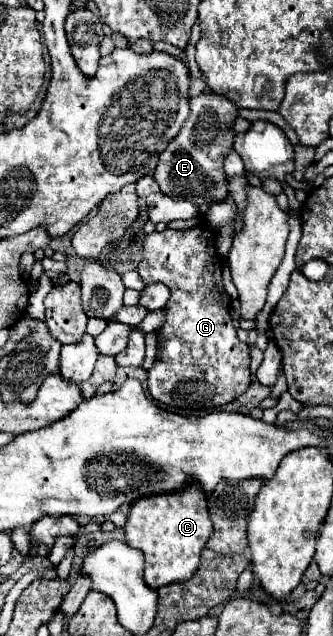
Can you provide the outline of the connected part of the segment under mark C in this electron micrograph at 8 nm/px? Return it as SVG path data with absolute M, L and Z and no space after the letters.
M192 484L182 492L140 498L130 508L124 530L126 544L142 550L146 556L146 586L156 590L164 584L186 582L198 570L200 550L206 546L212 534L206 496L198 484Z

